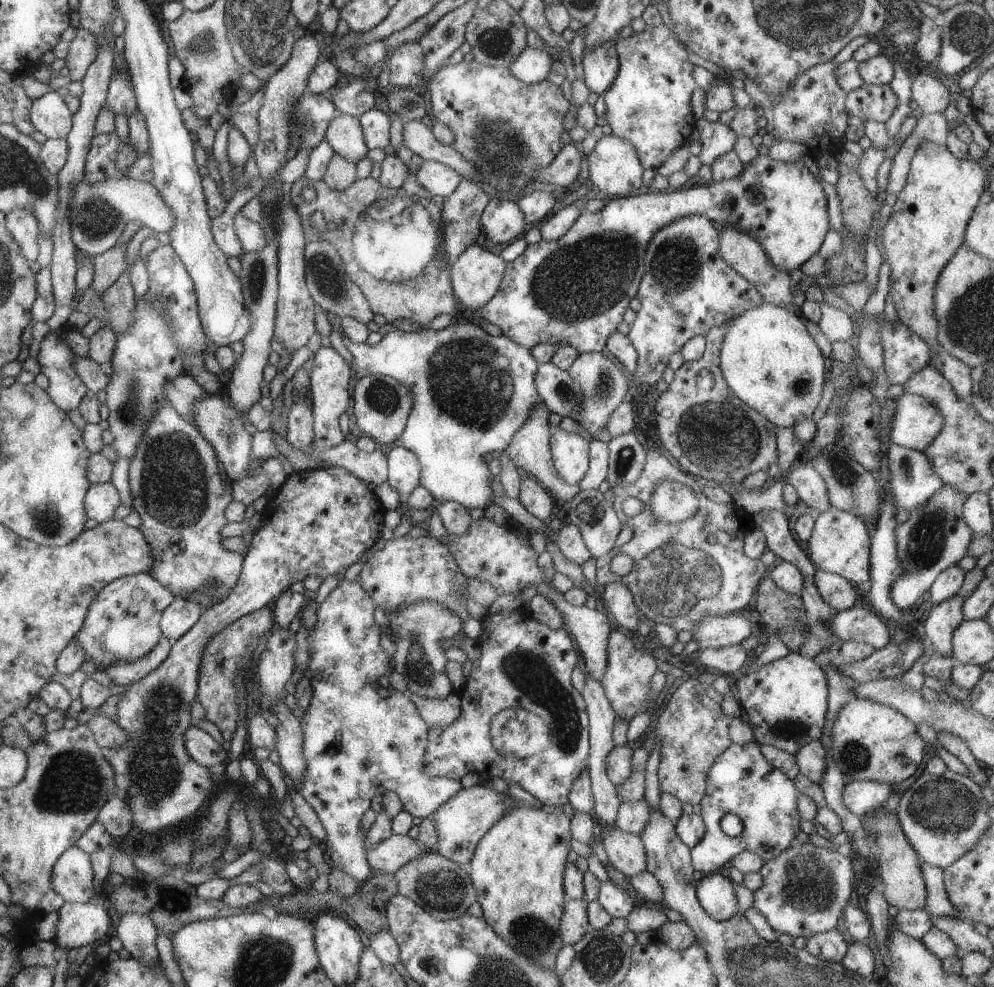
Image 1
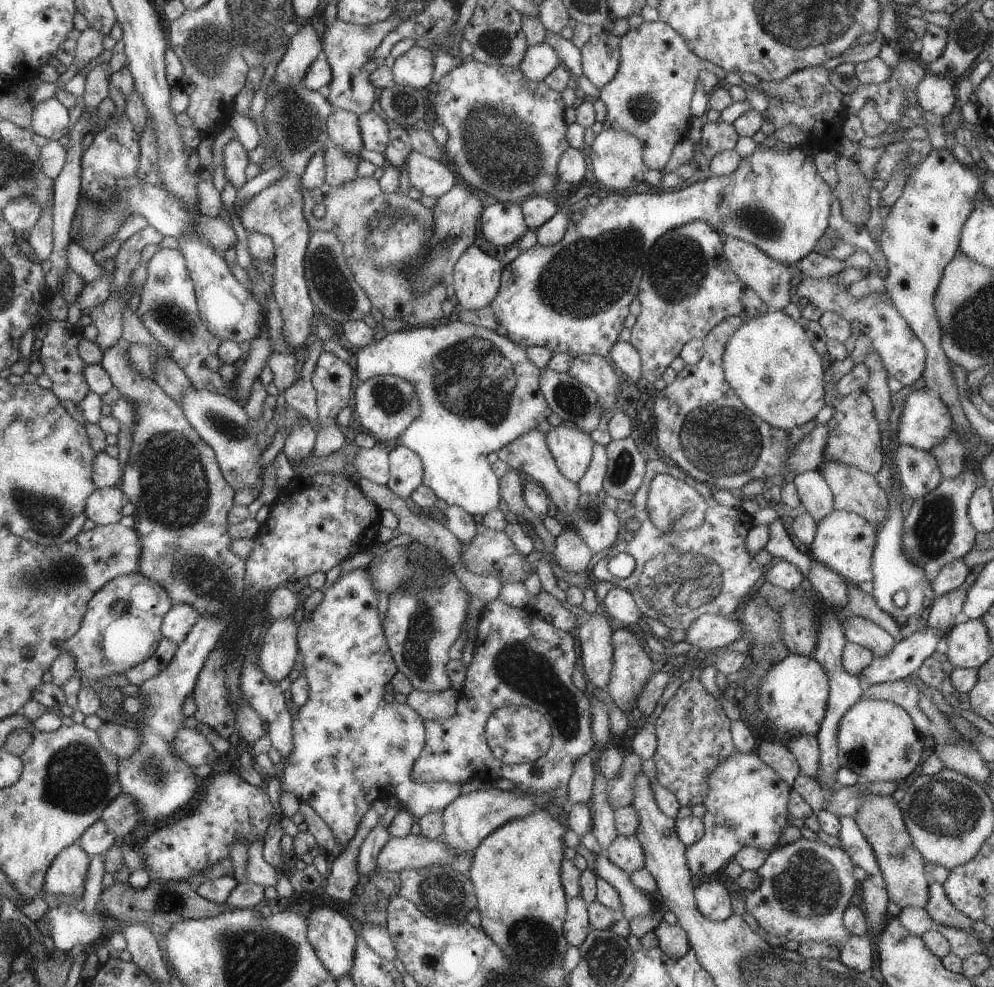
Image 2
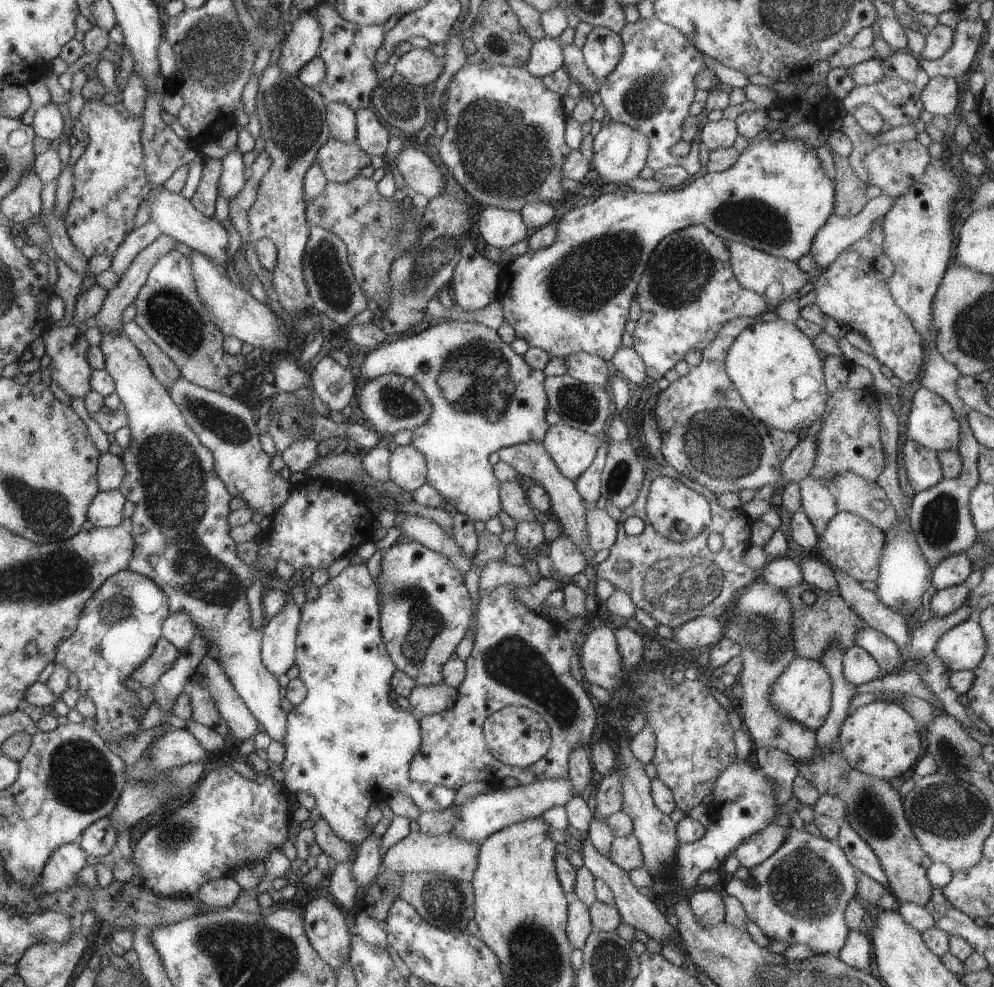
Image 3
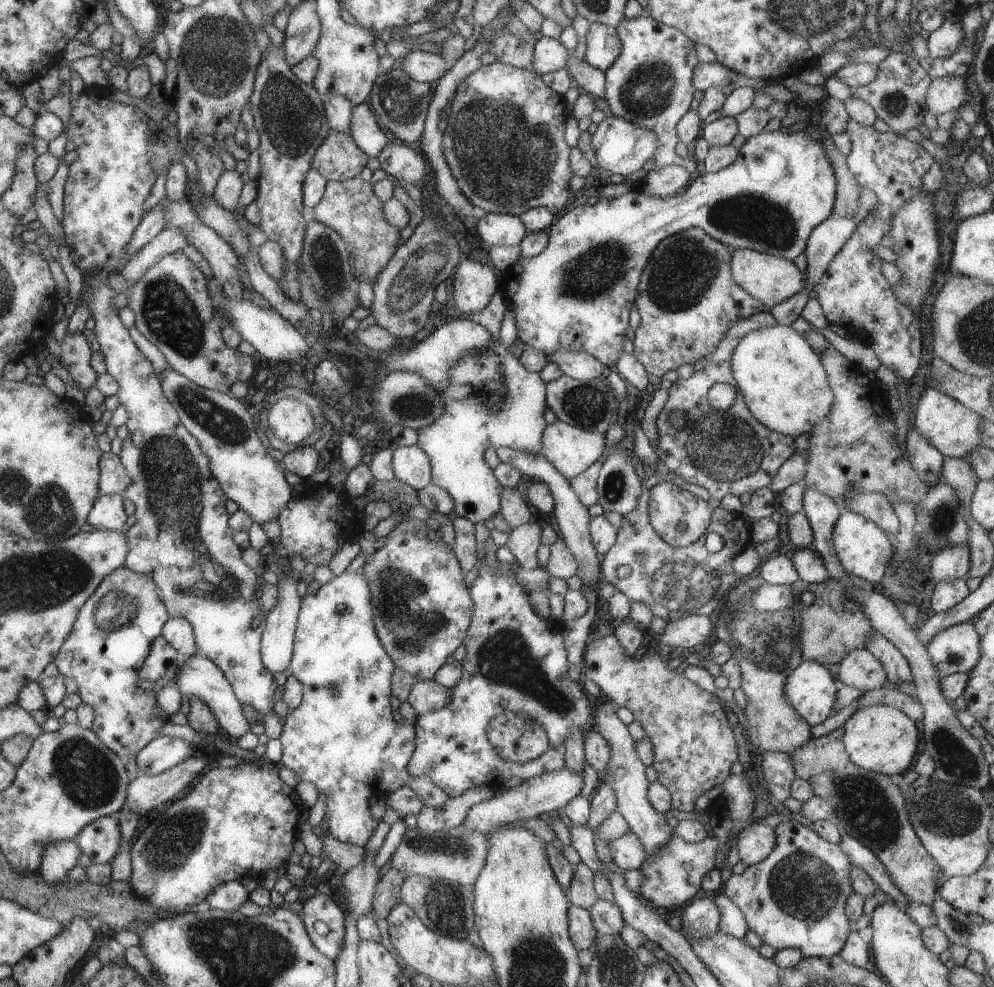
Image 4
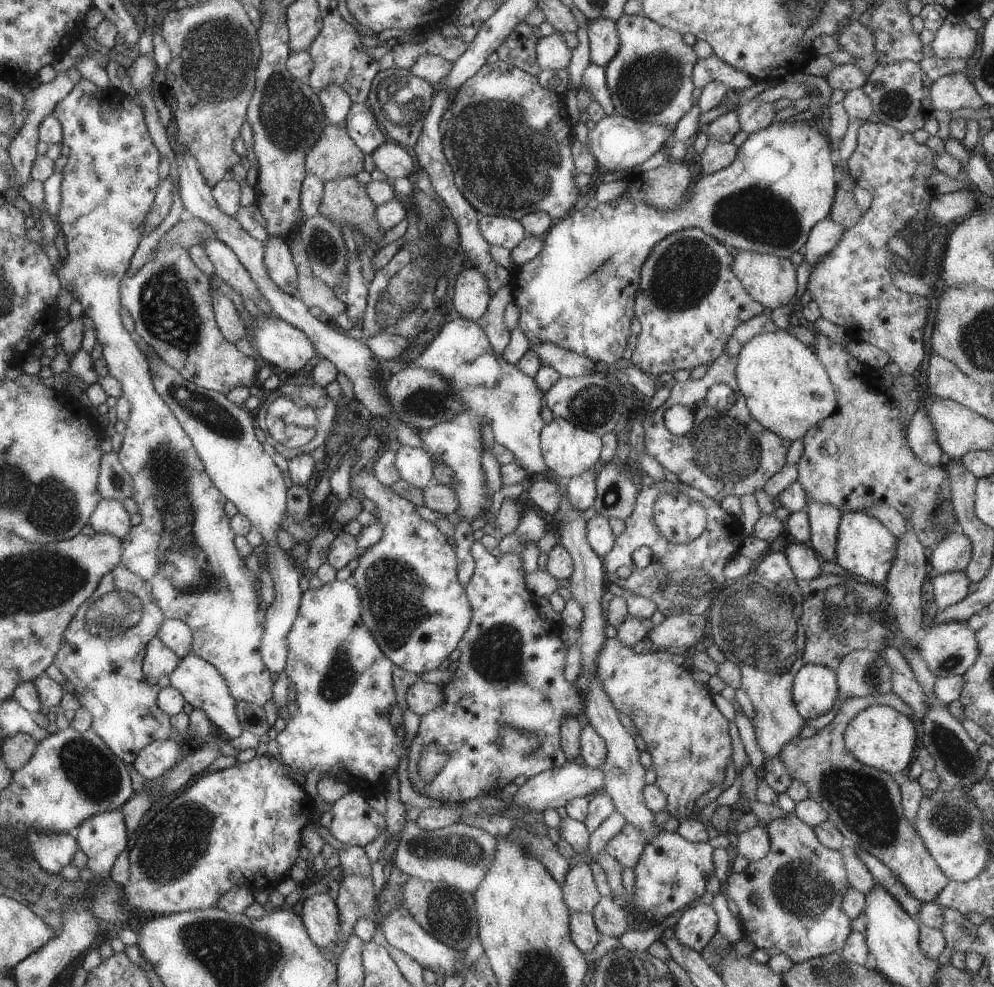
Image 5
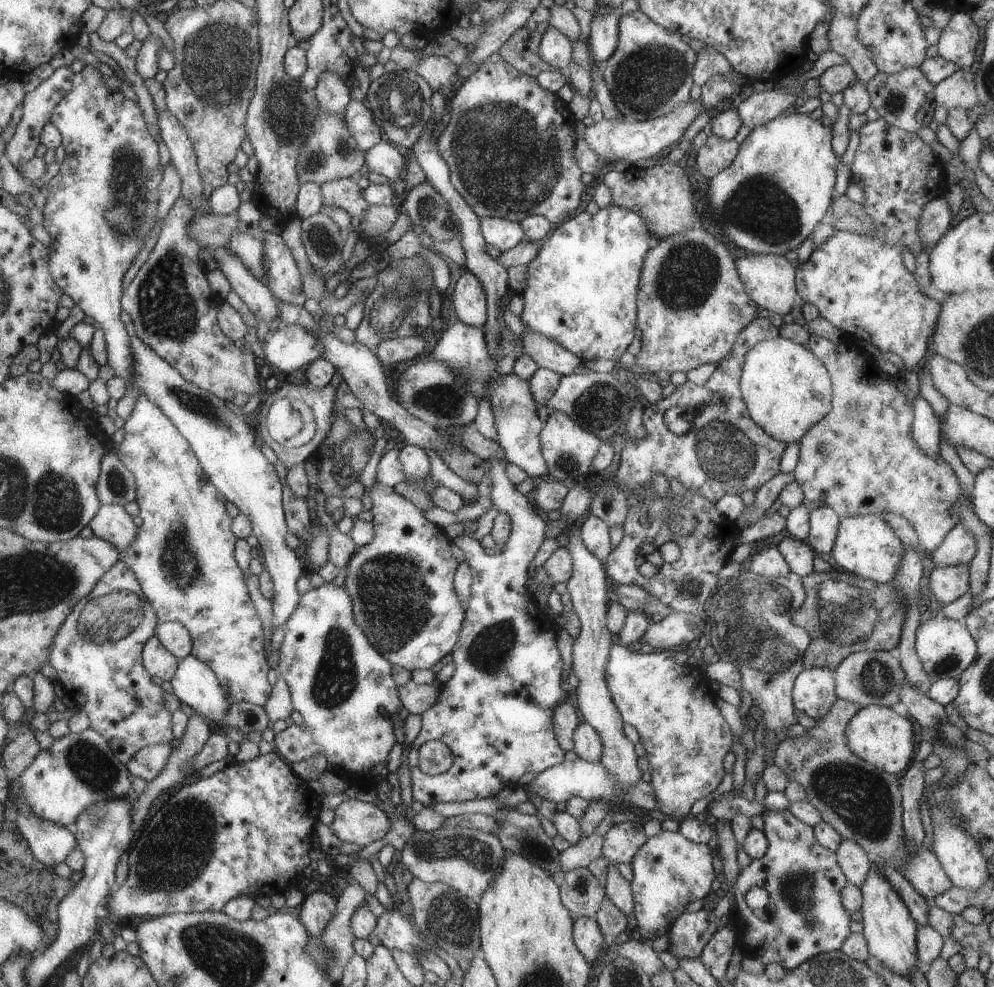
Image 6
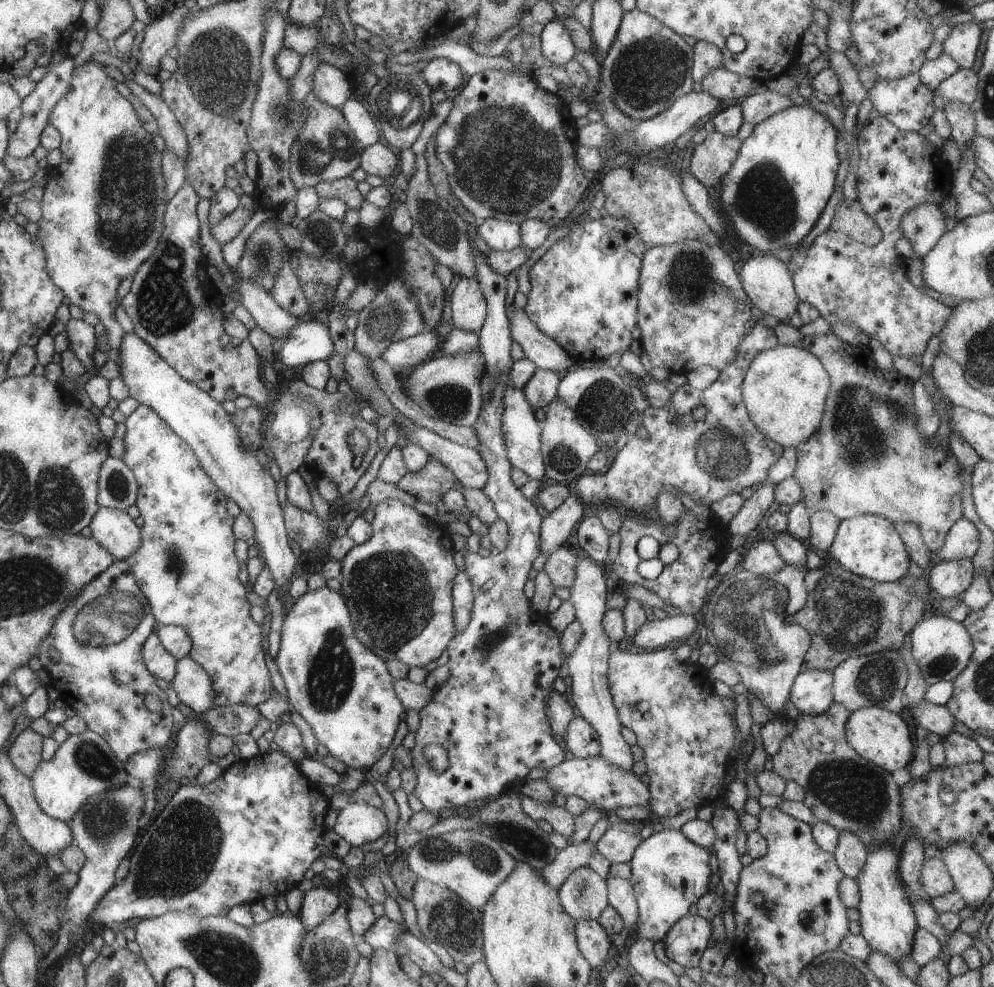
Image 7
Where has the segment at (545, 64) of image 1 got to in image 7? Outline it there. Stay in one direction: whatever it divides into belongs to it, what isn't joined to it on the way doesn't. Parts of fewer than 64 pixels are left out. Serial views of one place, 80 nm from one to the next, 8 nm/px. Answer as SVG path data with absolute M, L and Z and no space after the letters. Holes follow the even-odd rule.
M551 20L543 26L539 37L540 50L553 65L565 66L575 54L575 46L559 20Z

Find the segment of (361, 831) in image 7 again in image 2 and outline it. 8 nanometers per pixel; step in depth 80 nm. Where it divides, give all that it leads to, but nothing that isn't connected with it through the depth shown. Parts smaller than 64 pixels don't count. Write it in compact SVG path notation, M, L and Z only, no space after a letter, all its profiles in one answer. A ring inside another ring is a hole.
M359 567L339 575L334 583L324 588L316 608L304 614L298 624L296 643L309 694L305 704L291 715L290 760L282 761L283 774L278 779L281 791L293 792L323 819L344 853L356 853L347 850L346 844L357 837L360 820L374 800L395 797L409 814L419 818L428 812L442 811L460 795L456 784L415 782L410 777L413 763L419 758L425 742L425 726L422 718L407 704L395 700L387 703L383 699L384 687L397 670L384 637L382 620L377 615L376 590L366 570Z

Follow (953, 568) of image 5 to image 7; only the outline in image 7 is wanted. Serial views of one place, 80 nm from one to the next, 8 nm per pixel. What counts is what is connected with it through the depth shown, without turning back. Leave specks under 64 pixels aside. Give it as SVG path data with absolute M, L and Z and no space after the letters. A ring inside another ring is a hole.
M961 517L949 528L943 546L933 555L933 560L949 562L965 558L971 559L978 547L977 528L967 518Z

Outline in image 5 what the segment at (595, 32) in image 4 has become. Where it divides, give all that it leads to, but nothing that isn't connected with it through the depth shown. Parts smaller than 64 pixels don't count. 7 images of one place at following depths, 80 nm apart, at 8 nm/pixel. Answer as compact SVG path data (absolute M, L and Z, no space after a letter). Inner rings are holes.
M607 18L588 21L587 39L590 63L593 65L604 67L617 54L619 42L615 24Z

